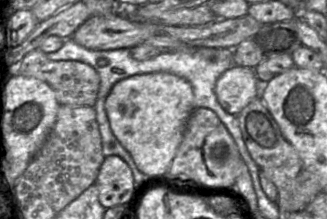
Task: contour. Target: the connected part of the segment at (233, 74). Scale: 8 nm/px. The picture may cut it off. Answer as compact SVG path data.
M232 66L218 78L215 93L221 107L238 116L252 100L260 97L260 81L252 68Z

